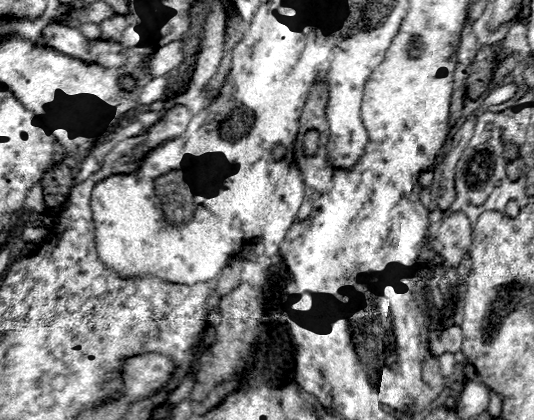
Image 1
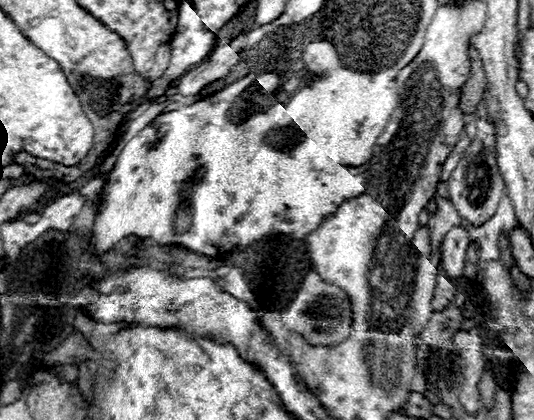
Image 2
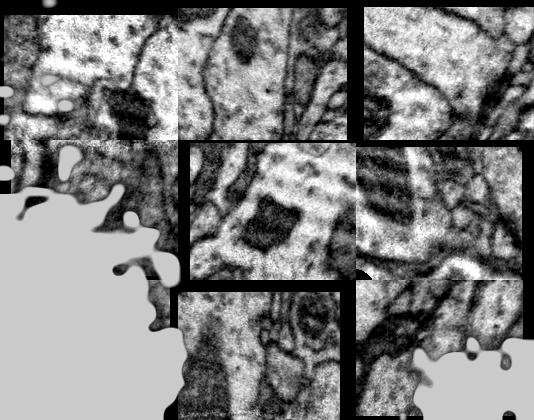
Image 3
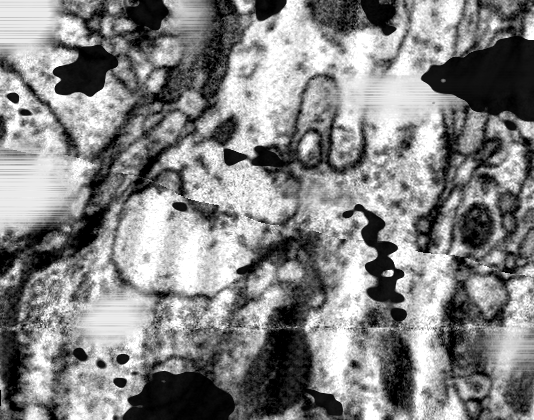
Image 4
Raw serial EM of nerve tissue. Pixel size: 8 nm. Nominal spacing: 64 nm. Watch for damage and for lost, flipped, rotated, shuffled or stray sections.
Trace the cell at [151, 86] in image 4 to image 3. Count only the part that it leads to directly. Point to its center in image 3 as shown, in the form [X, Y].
[521, 55]

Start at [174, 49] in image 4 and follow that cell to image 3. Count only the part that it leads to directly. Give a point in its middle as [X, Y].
[521, 20]

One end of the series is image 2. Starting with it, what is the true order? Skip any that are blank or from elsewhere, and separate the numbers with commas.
2, 3, 1, 4

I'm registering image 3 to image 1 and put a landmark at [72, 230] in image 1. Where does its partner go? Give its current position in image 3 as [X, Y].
[434, 333]

